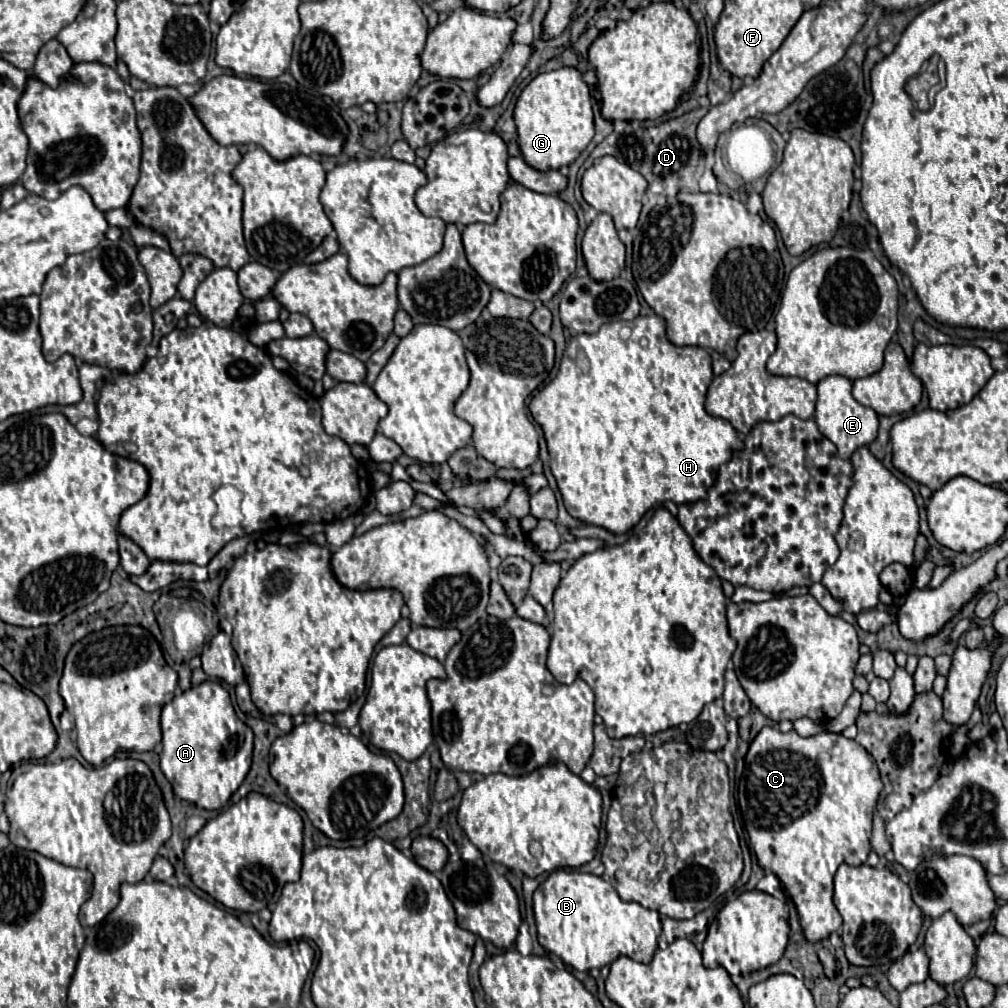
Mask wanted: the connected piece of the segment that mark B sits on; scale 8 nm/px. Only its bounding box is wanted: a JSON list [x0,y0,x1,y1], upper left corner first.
[533,871,661,971]

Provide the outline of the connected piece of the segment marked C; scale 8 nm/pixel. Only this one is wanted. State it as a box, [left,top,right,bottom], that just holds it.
[737,727,883,943]

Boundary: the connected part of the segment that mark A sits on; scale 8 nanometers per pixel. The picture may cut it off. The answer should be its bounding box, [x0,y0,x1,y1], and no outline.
[160,681,254,811]

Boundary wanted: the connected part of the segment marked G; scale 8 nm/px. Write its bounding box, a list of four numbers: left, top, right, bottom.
[515,67,595,171]

